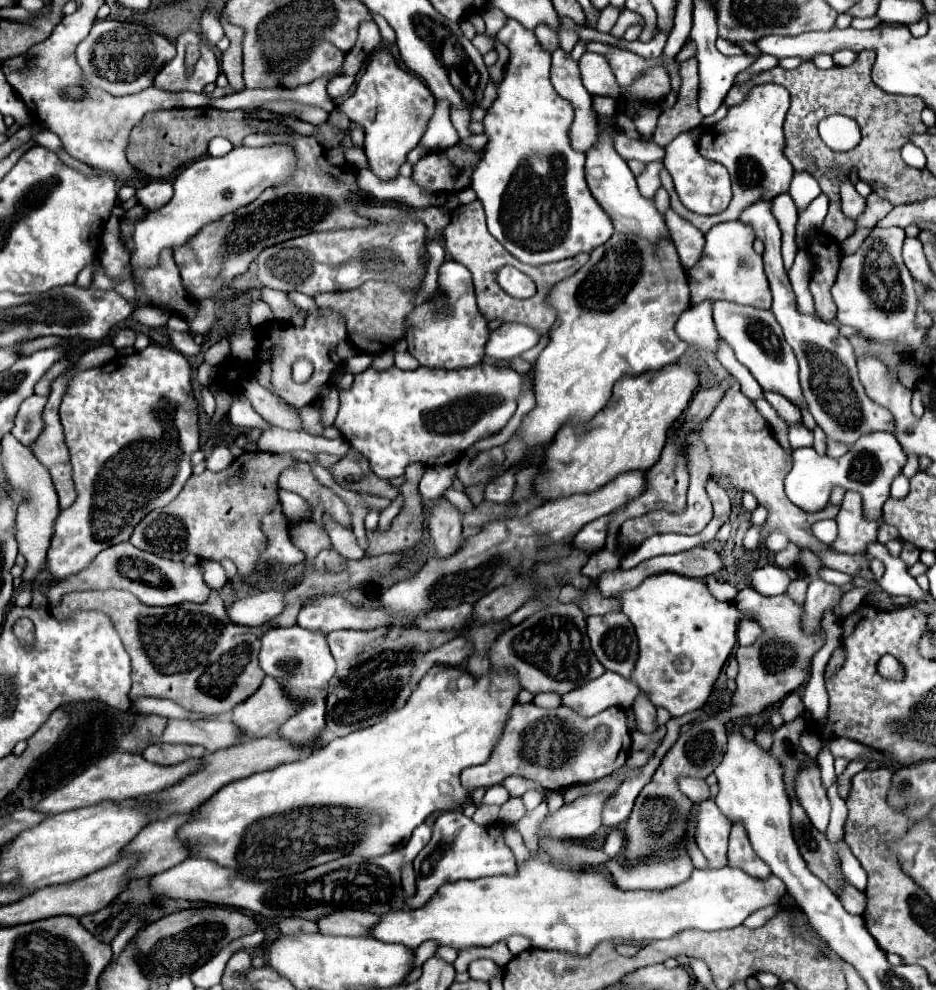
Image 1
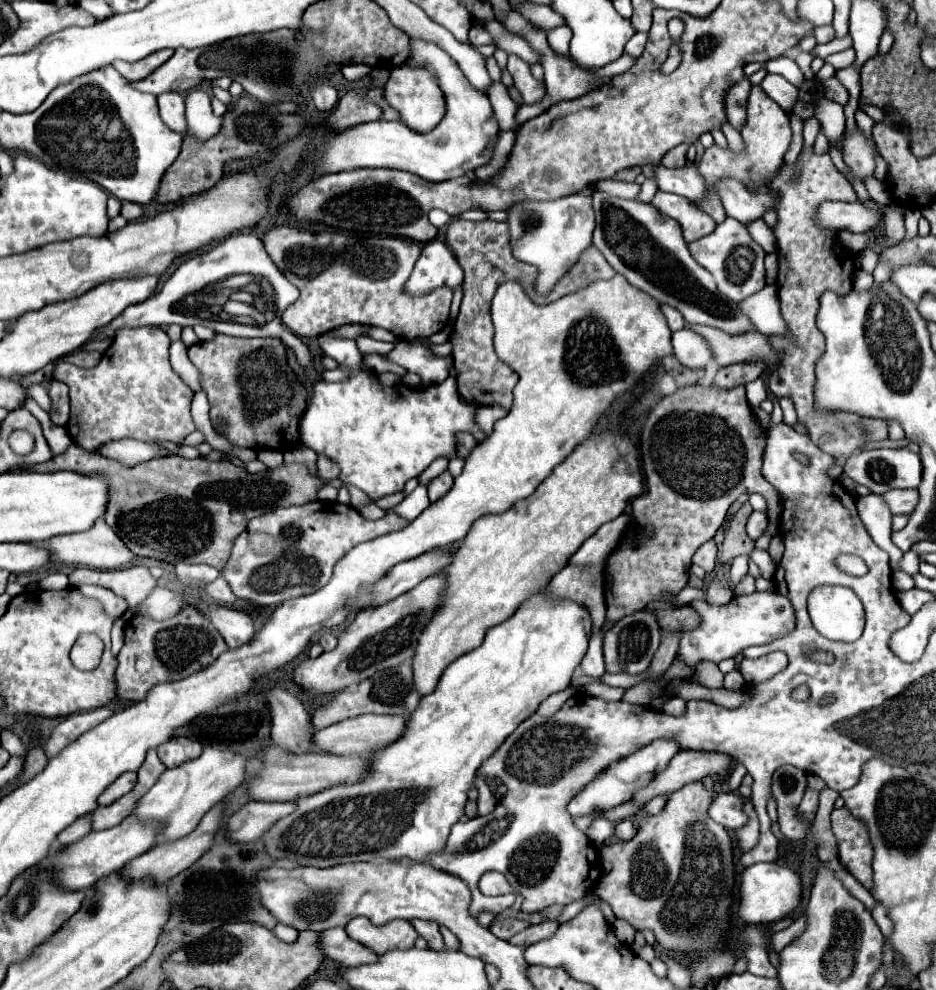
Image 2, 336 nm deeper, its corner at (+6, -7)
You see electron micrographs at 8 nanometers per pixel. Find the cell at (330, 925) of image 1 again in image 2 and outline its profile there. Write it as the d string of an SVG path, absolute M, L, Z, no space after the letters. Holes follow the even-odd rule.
M356 917L352 919L352 923L348 923L346 931L352 939L370 947L378 955L384 955L392 949L410 949L418 939L412 923L404 919L394 919L384 925L372 925L364 917Z

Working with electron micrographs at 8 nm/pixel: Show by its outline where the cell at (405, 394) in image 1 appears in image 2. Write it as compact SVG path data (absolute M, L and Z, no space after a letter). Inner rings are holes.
M332 331L318 337L320 349L324 355L336 359L340 365L350 369L350 379L342 383L326 383L318 381L314 385L314 393L308 401L308 409L300 419L300 441L302 445L314 449L316 453L326 455L340 467L338 479L344 485L354 485L362 489L372 499L380 499L382 495L392 495L404 489L406 481L412 477L418 477L434 459L448 457L452 459L456 455L454 447L454 435L458 431L472 433L478 441L482 441L486 435L478 429L474 423L476 405L464 403L460 399L460 393L456 389L456 379L448 377L444 383L430 385L420 389L408 387L408 385L394 385L384 387L376 375L360 371L362 353L358 353L356 341L336 337Z

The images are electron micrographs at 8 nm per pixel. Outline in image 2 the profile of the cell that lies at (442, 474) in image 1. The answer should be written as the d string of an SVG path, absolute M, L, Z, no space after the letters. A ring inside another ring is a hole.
M418 485L410 495L404 497L402 503L398 503L392 511L396 511L398 517L406 519L406 521L414 521L424 509L428 509L430 501L428 501L428 493L424 485Z

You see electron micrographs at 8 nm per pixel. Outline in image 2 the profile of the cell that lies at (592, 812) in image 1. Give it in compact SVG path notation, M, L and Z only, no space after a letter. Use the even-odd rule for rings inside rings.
M678 751L666 771L658 773L644 789L634 795L636 803L654 799L656 795L670 795L688 783L702 781L708 775L718 775L730 769L732 757L720 751Z

